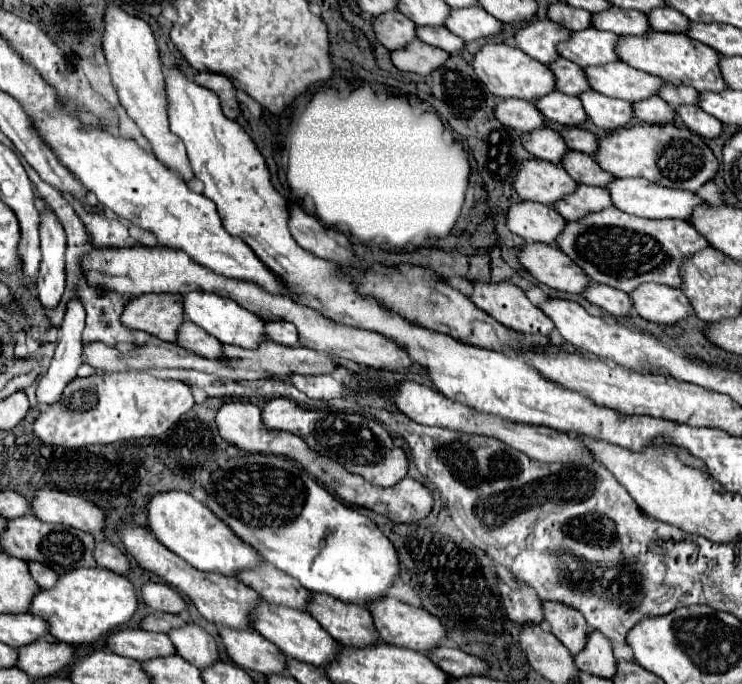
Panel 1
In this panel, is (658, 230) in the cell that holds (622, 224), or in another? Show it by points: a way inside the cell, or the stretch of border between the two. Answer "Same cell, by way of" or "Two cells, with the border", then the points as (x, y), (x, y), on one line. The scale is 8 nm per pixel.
Same cell, by way of (640, 226)

